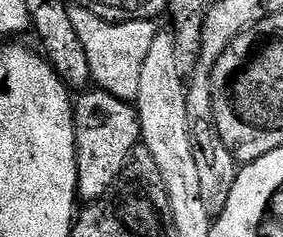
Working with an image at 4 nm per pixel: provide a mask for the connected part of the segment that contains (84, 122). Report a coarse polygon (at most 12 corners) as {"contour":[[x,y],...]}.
{"contour":[[74,100],[78,200],[105,198],[142,139],[138,109]]}

